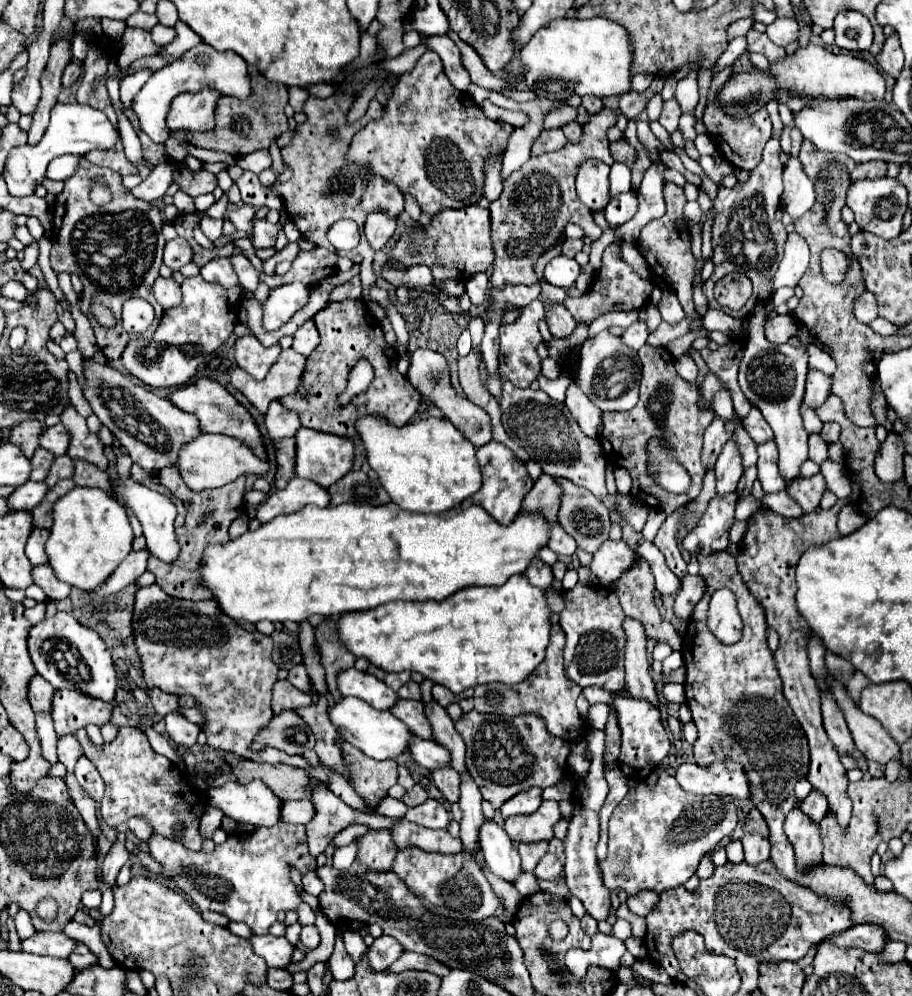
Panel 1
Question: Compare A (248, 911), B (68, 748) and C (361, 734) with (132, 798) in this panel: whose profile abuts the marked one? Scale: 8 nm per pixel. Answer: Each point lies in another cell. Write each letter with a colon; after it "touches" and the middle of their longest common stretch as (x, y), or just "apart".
A: touches (188, 848)
B: touches (79, 743)
C: apart

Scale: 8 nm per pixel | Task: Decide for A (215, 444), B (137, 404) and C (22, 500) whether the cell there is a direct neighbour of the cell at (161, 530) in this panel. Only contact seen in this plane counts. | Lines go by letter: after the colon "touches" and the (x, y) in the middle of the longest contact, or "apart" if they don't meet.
A: apart
B: touches (128, 455)
C: apart

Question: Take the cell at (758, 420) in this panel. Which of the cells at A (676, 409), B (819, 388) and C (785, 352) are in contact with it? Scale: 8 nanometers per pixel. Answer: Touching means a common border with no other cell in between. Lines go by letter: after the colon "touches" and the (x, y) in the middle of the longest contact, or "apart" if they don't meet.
A: apart
B: apart
C: touches (765, 419)

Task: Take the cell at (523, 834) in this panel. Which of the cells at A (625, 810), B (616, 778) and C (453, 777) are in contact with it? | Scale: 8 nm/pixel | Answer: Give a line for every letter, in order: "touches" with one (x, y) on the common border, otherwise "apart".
A: apart
B: apart
C: apart

